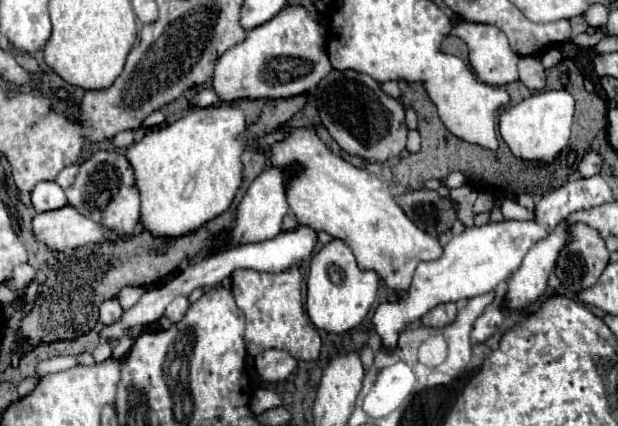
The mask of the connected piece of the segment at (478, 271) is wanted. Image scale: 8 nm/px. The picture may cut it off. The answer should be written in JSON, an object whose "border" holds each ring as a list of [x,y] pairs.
{"border":[[[503,220],[495,224],[489,222],[481,228],[465,228],[461,234],[451,236],[437,260],[419,262],[411,286],[405,290],[405,294],[401,294],[395,302],[383,302],[377,306],[371,324],[373,332],[381,338],[381,346],[387,352],[393,352],[397,348],[401,330],[405,330],[405,326],[409,326],[411,322],[417,322],[441,302],[457,302],[463,298],[493,292],[501,280],[507,280],[521,266],[529,248],[535,242],[543,240],[547,234],[549,232],[535,220]]]}

